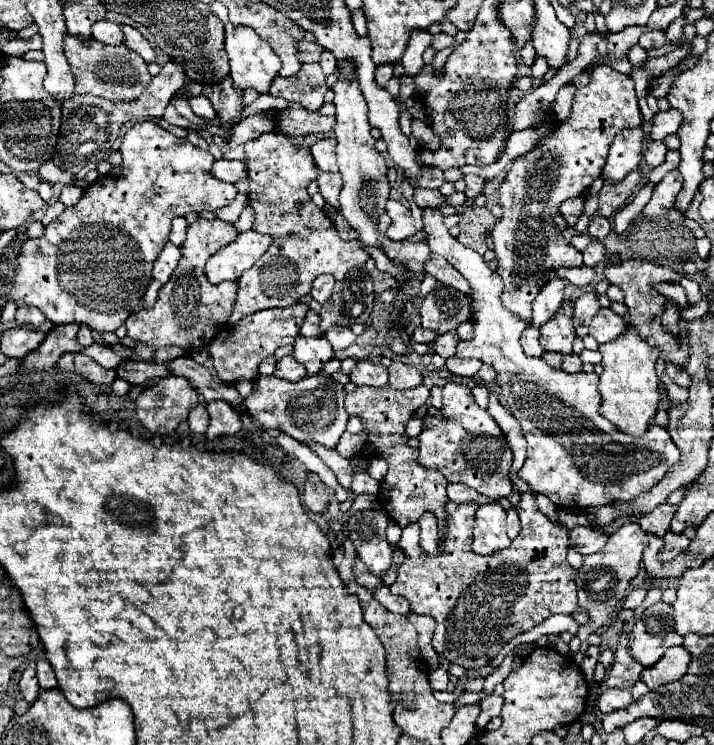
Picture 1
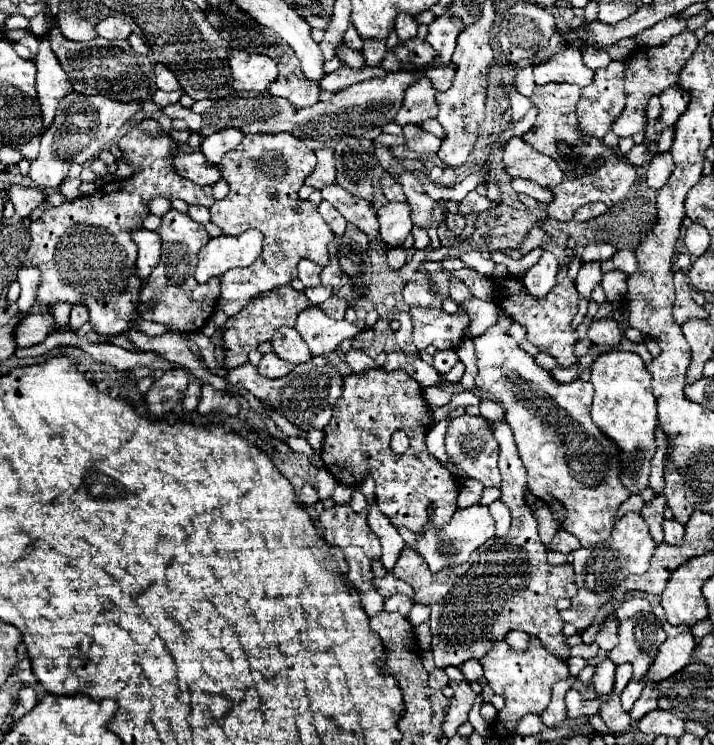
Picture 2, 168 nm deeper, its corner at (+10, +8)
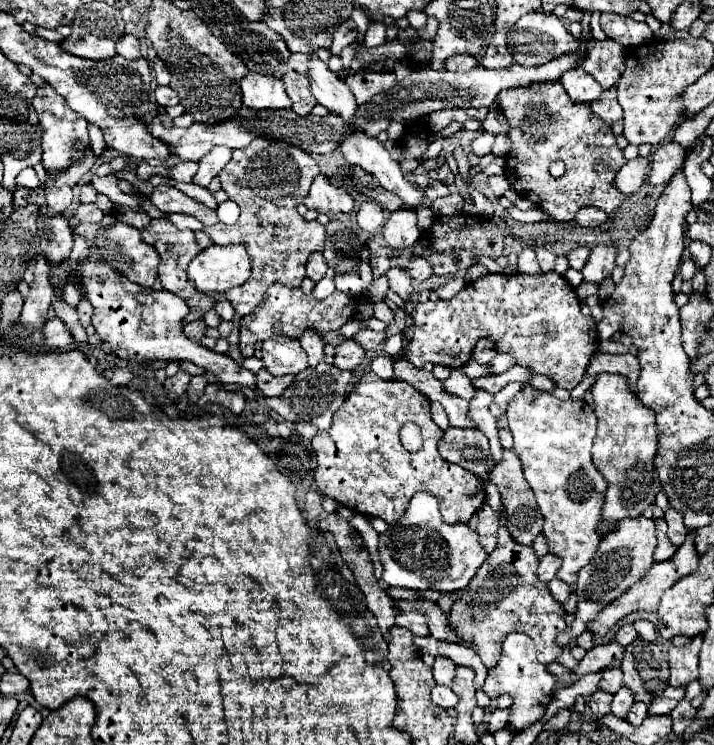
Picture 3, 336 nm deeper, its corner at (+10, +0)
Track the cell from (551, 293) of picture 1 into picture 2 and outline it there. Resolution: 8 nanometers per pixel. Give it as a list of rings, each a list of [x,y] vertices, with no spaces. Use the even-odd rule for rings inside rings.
[[[544,251],[542,257],[538,259],[538,263],[532,265],[522,277],[530,295],[534,295],[538,299],[548,295],[548,291],[552,291],[552,287],[554,287],[558,267],[560,267],[558,259],[550,251]]]

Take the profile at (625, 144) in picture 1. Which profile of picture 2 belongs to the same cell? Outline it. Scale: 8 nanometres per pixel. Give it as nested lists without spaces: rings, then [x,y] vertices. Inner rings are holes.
[[[682,31],[680,35],[674,35],[668,43],[660,47],[638,47],[626,61],[624,61],[624,93],[626,93],[626,107],[622,115],[614,121],[612,131],[616,135],[636,135],[646,129],[646,105],[650,97],[660,95],[666,87],[672,87],[684,67],[684,63],[692,57],[694,49],[698,45],[698,39],[694,31]]]

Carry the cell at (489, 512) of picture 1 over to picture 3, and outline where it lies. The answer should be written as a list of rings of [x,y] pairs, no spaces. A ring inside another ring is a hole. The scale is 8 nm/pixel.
[[[416,493],[412,497],[404,517],[396,525],[390,525],[388,533],[380,535],[378,551],[384,567],[382,579],[388,585],[434,591],[464,589],[488,557],[478,533],[472,531],[468,523],[448,525],[440,521],[438,507],[430,493]]]

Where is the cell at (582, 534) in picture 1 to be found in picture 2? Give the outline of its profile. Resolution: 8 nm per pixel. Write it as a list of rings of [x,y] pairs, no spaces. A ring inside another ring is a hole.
[[[558,531],[556,537],[552,539],[552,543],[548,545],[548,549],[550,549],[550,551],[560,551],[560,553],[568,555],[568,553],[580,549],[580,543],[578,543],[578,539],[576,539],[574,535],[570,535],[570,533],[566,533],[566,531]]]

